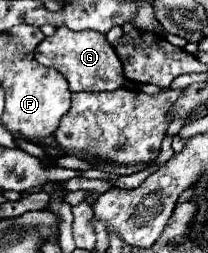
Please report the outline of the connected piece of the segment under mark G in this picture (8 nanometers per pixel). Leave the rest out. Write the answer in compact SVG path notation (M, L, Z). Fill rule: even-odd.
M57 28L53 36L45 38L37 50L35 60L43 66L55 68L59 74L65 76L67 86L71 92L103 92L103 90L117 90L125 80L123 66L115 56L113 46L107 42L105 34L95 30L73 32L69 28Z

